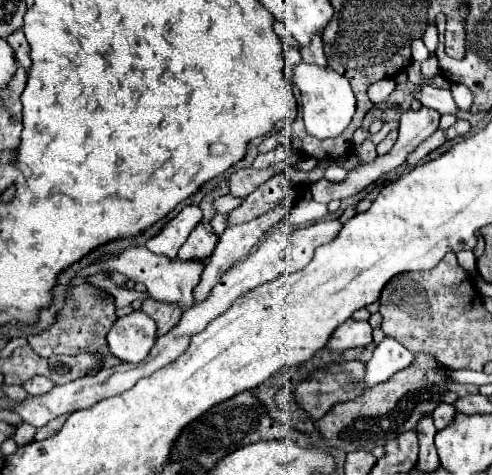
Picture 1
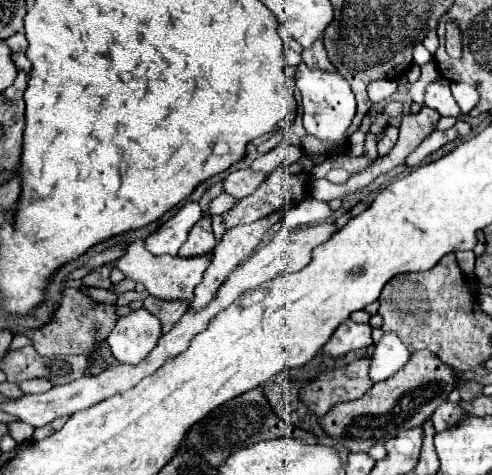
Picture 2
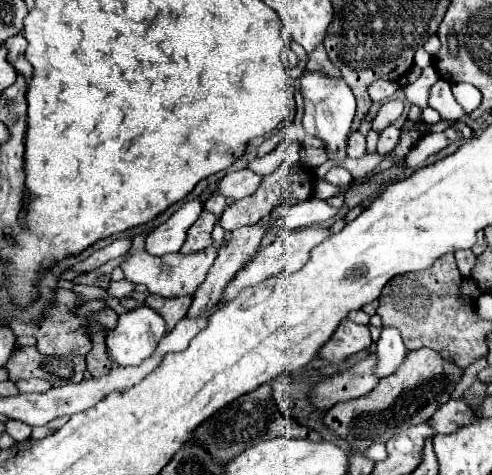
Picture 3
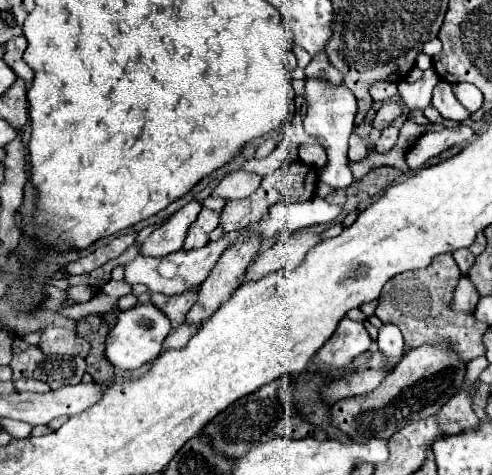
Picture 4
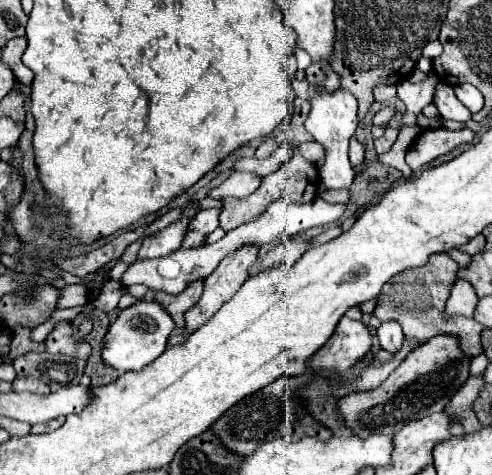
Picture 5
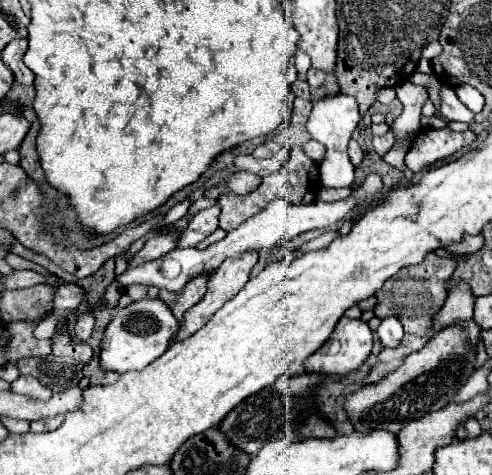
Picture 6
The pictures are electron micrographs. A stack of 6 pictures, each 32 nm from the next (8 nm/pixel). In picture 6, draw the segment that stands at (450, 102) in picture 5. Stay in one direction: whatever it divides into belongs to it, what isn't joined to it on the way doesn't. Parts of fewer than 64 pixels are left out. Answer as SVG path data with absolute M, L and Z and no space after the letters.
M442 86L440 88L440 114L444 120L456 120L456 122L472 122L474 114L458 100L452 88Z

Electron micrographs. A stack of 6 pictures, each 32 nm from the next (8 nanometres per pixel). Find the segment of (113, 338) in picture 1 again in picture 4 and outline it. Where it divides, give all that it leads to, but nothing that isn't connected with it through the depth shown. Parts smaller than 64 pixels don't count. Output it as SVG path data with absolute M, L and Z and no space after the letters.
M138 304L130 310L124 310L118 314L116 326L106 336L106 358L120 370L140 368L144 362L156 358L160 354L162 340L170 334L170 322L168 318L154 308L152 304Z

